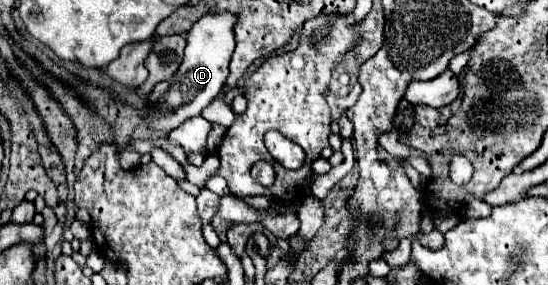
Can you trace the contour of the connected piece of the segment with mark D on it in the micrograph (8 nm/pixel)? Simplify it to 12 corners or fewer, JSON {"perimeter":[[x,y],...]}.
{"perimeter":[[202,17],[178,71],[148,95],[150,129],[170,133],[220,93],[234,17]]}

